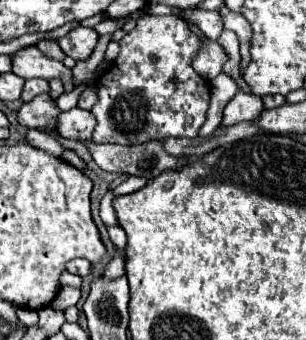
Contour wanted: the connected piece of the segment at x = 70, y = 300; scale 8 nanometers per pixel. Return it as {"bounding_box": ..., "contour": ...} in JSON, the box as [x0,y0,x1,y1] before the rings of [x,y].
{"bounding_box":[50,286,81,310],"contour":[[[63,286],[56,299],[50,304],[54,309],[65,310],[69,306],[76,305],[81,297],[81,291],[71,286]]]}

